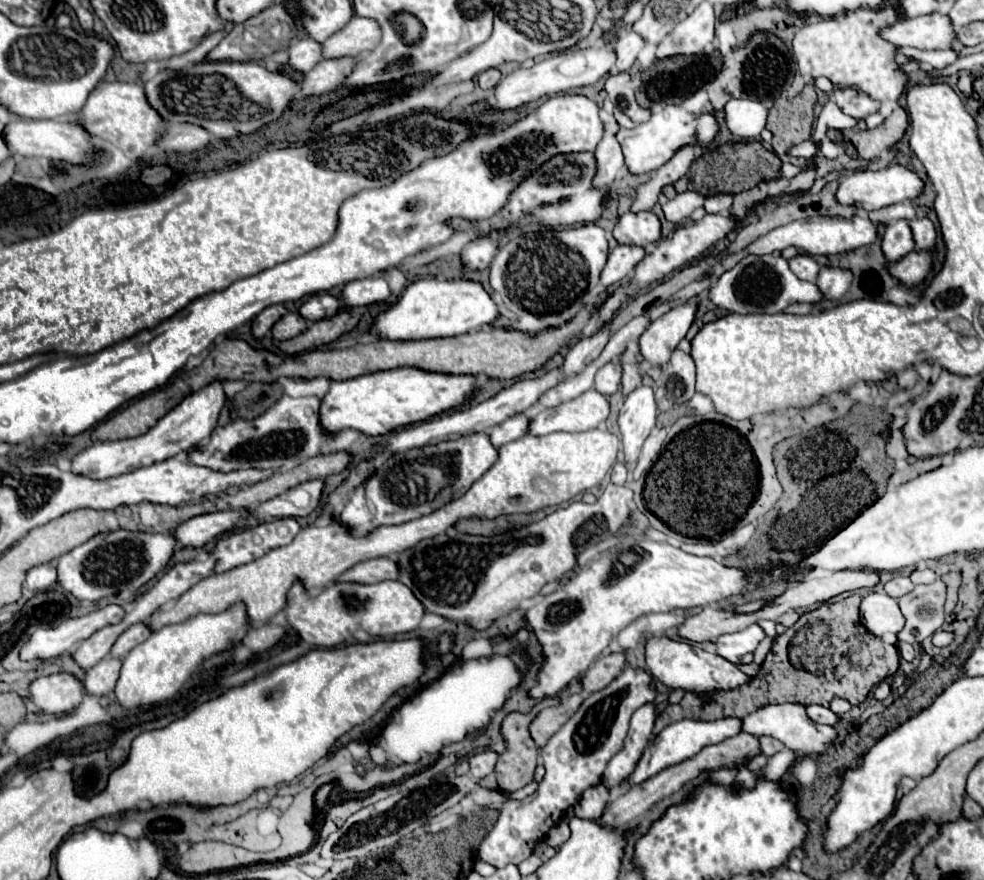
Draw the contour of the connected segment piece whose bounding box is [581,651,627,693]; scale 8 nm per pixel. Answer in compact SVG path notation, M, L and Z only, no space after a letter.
M619 651L619 653L611 653L607 657L599 657L591 667L589 671L583 675L581 683L583 683L583 689L587 693L593 693L593 691L601 691L603 687L607 687L617 675L621 675L623 667L627 665L627 655L625 651Z

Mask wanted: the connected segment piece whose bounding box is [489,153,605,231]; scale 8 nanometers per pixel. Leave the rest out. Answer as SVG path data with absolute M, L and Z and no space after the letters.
M571 153L571 155L555 155L543 167L539 167L527 181L523 181L509 197L509 203L501 209L499 215L489 219L491 229L501 229L513 223L519 223L527 217L537 219L543 225L583 225L601 217L603 207L603 191L595 191L591 187L591 179L595 173L593 153Z

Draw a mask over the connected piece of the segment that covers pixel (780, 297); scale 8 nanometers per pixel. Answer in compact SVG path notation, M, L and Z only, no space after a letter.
M747 255L737 267L715 279L715 285L709 289L709 299L717 307L733 313L781 313L791 303L821 303L825 295L821 295L815 283L797 279L779 255Z

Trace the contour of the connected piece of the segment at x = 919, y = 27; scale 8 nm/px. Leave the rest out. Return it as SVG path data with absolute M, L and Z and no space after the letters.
M943 13L904 17L893 27L885 27L881 37L893 45L907 45L915 49L949 49L957 43L953 25Z

